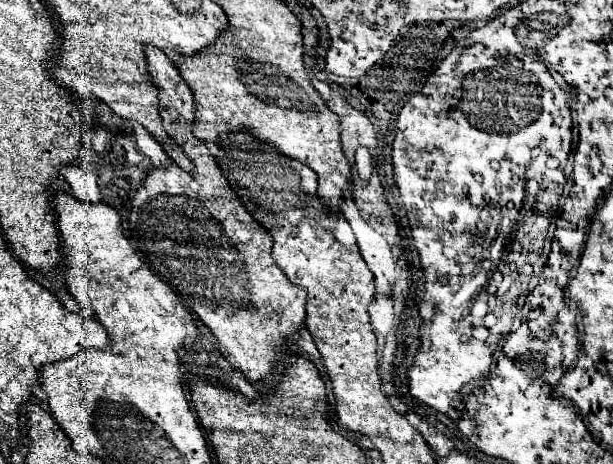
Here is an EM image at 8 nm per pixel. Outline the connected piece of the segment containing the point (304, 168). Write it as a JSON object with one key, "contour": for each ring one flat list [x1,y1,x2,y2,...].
{"contour":[[294,165,294,169,298,169,298,173,302,173,302,189,314,189,314,177,316,173,308,167,308,165]]}

